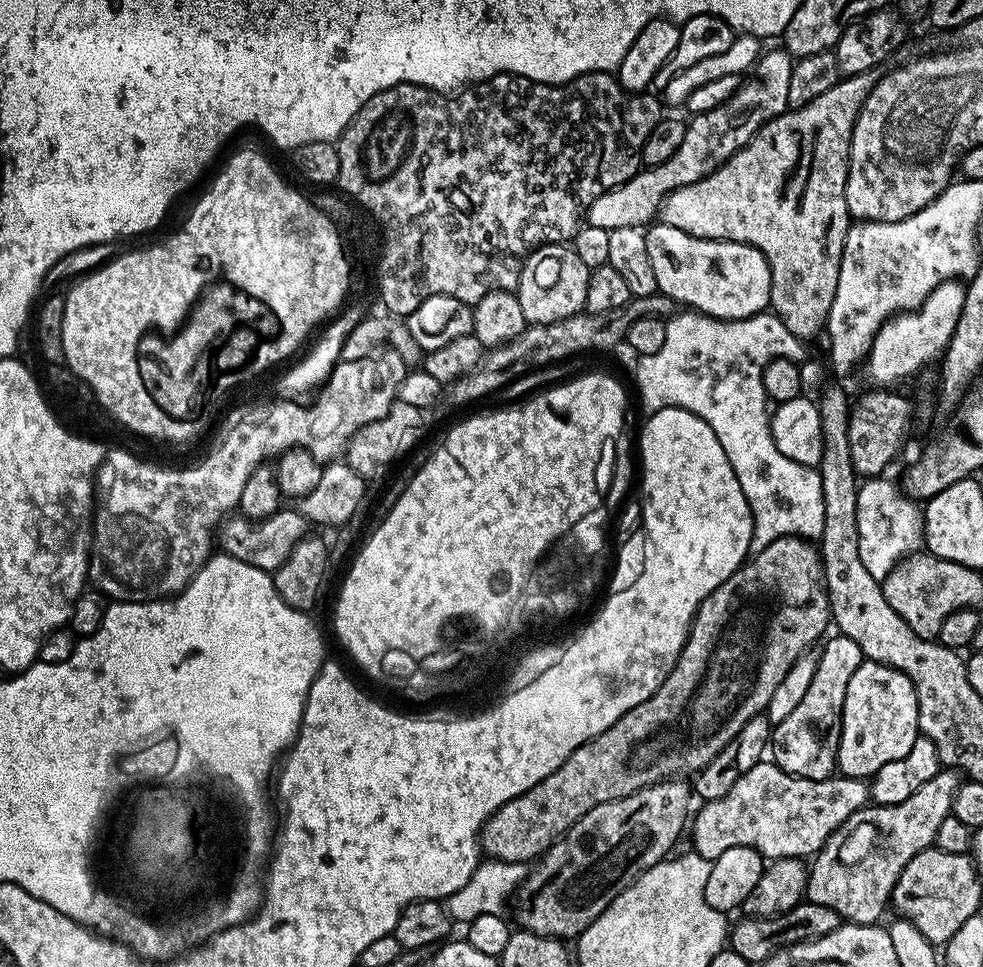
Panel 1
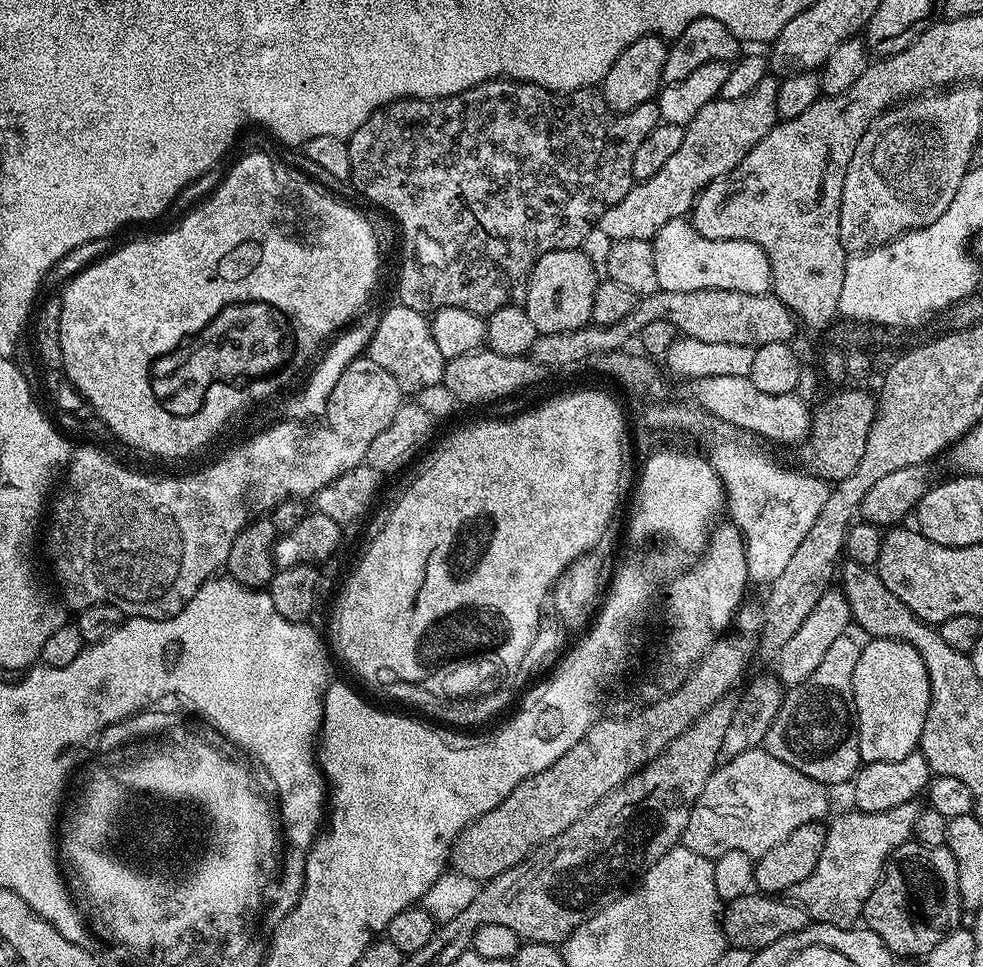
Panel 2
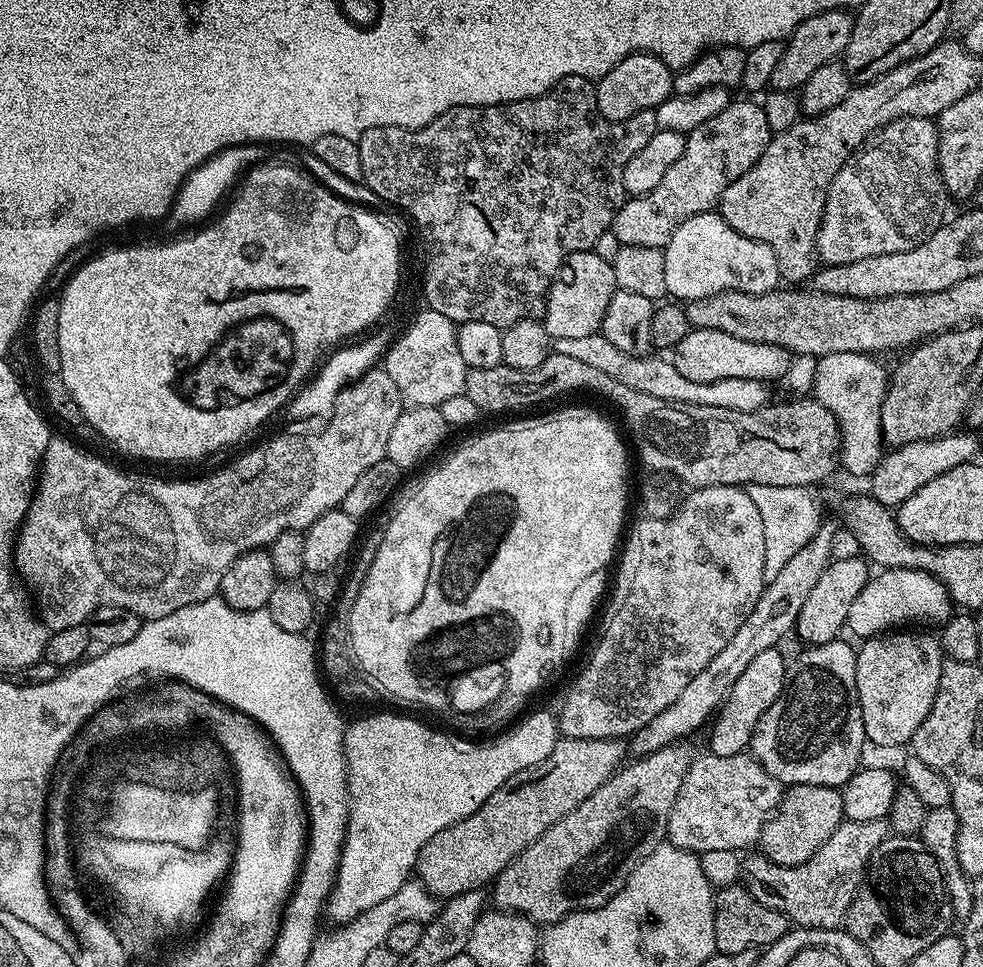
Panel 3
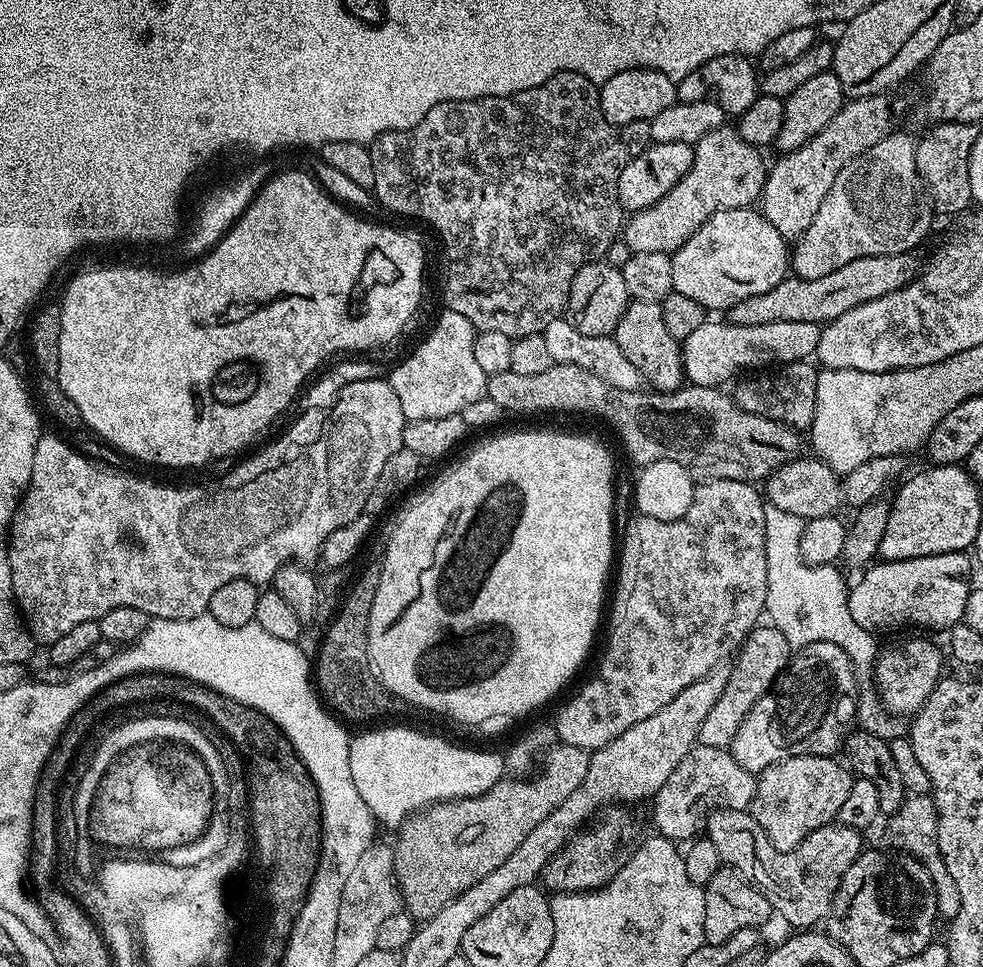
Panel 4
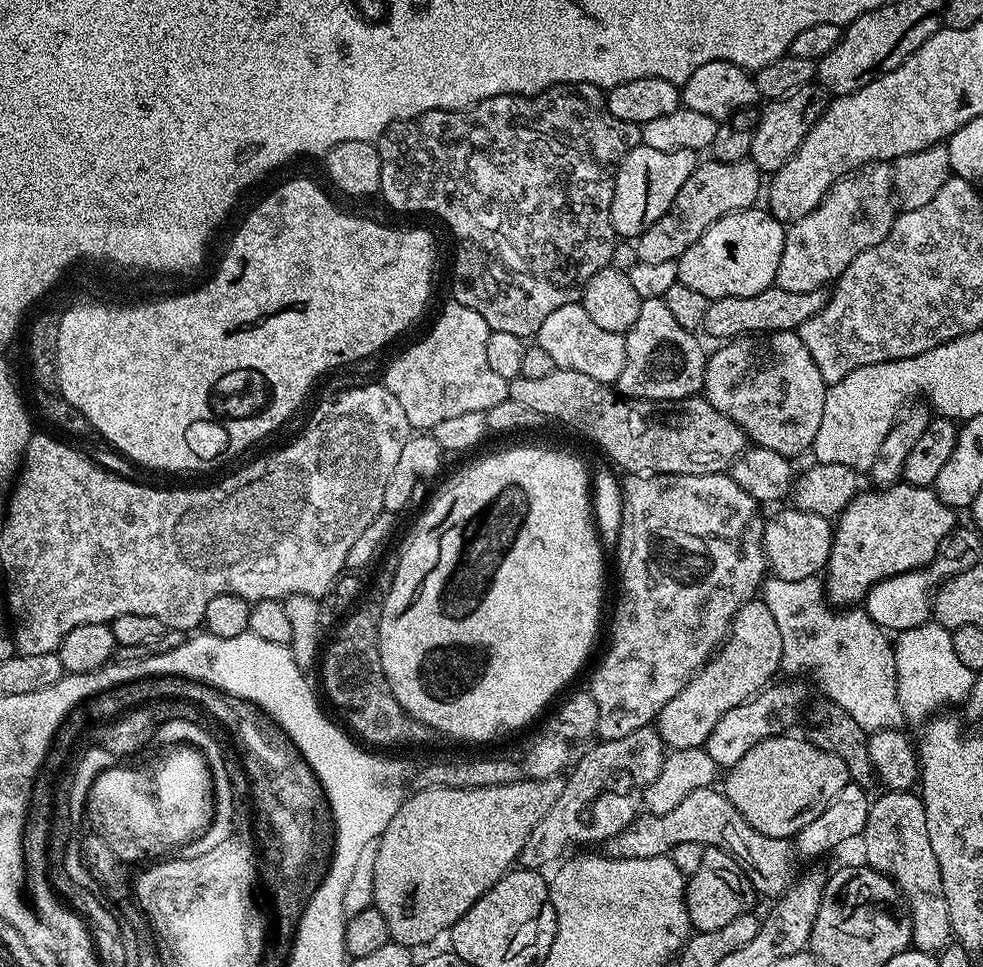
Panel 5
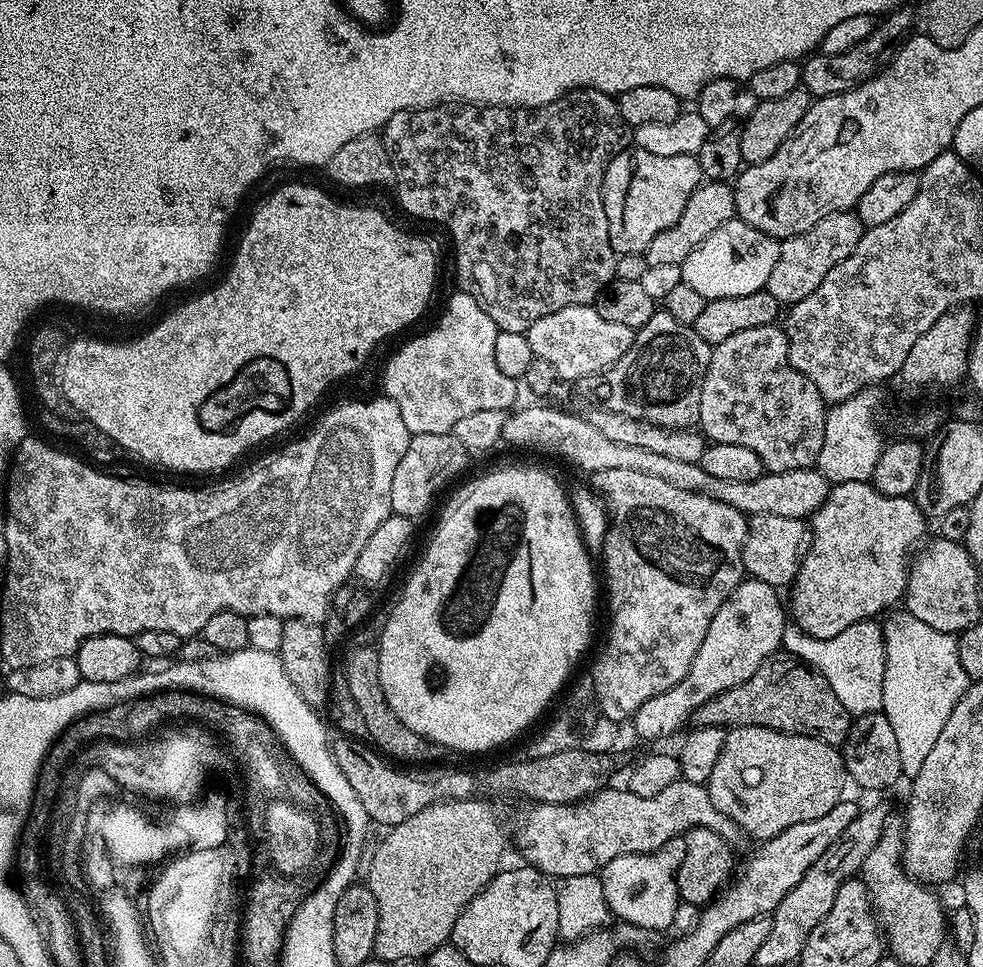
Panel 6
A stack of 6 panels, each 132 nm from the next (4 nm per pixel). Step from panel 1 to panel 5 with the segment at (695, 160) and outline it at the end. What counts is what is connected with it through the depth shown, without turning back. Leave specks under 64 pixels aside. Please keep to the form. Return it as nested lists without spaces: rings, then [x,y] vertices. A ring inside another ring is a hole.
[[[711,158],[705,159],[706,162],[697,163],[696,169],[690,174],[690,178],[686,178],[685,184],[682,186],[682,190],[678,190],[678,195],[674,197],[674,202],[670,206],[670,210],[666,210],[666,214],[662,214],[662,218],[658,218],[658,222],[654,222],[654,226],[650,226],[643,232],[641,236],[635,237],[634,243],[638,250],[638,258],[642,262],[670,262],[671,260],[679,261],[682,254],[686,254],[686,250],[690,250],[690,246],[694,246],[694,242],[698,242],[698,238],[702,238],[702,234],[706,234],[706,230],[710,230],[710,226],[714,226],[714,222],[718,222],[723,216],[728,216],[732,212],[742,212],[745,208],[751,208],[757,203],[756,200],[761,199],[762,196],[762,184],[760,188],[760,179],[762,179],[762,173],[751,159],[739,160],[738,162],[722,162],[721,160],[714,160]]]

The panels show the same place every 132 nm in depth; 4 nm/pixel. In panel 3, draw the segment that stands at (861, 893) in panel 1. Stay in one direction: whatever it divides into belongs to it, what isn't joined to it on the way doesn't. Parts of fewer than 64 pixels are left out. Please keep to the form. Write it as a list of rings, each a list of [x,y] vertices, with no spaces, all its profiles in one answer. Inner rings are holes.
[[[844,820],[830,834],[830,838],[806,862],[797,868],[778,866],[767,856],[757,855],[757,860],[745,859],[742,872],[748,876],[747,890],[766,906],[778,910],[793,925],[801,928],[838,928],[850,910],[850,902],[859,890],[872,860],[874,850],[888,839],[890,828],[884,820],[854,822]]]

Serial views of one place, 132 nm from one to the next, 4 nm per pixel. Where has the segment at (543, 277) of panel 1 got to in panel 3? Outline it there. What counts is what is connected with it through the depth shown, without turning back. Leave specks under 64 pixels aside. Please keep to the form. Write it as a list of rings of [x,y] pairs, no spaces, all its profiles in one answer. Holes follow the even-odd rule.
[[[594,250],[572,252],[561,264],[548,288],[548,301],[542,317],[546,334],[553,341],[597,335],[602,318],[606,318],[606,306],[610,306],[610,298],[614,298],[617,290],[612,264],[606,262],[606,258],[598,258]]]

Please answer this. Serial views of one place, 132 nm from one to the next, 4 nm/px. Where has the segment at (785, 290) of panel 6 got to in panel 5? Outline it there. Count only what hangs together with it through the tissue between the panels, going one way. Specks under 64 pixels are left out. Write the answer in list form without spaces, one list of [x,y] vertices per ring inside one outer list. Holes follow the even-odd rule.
[[[891,163],[874,164],[837,180],[814,211],[787,225],[775,287],[809,292],[831,285],[862,250],[878,246],[888,237],[897,215]]]

